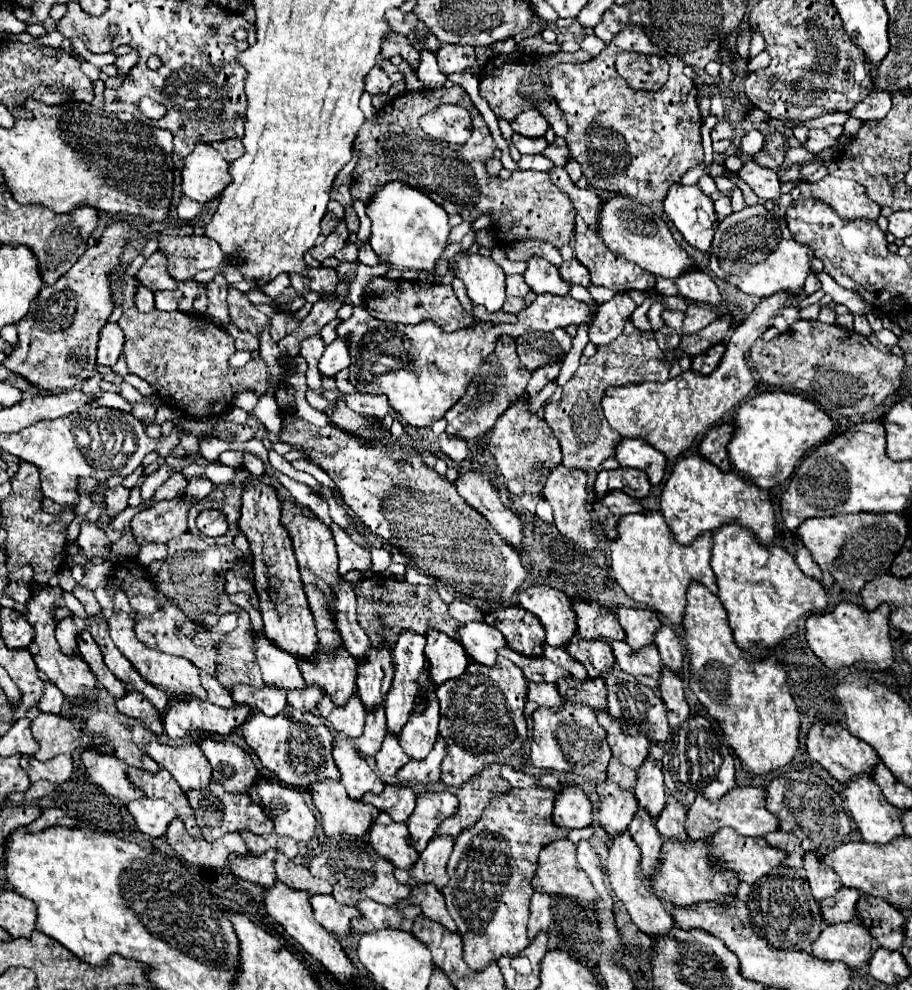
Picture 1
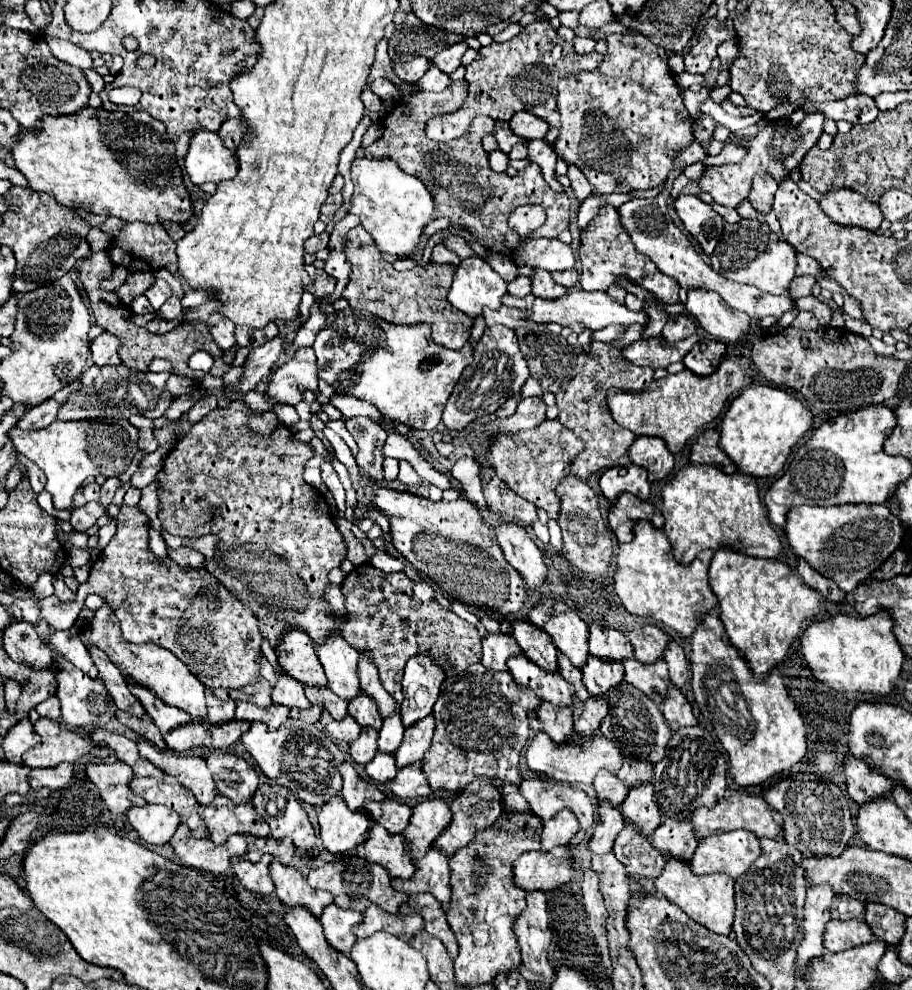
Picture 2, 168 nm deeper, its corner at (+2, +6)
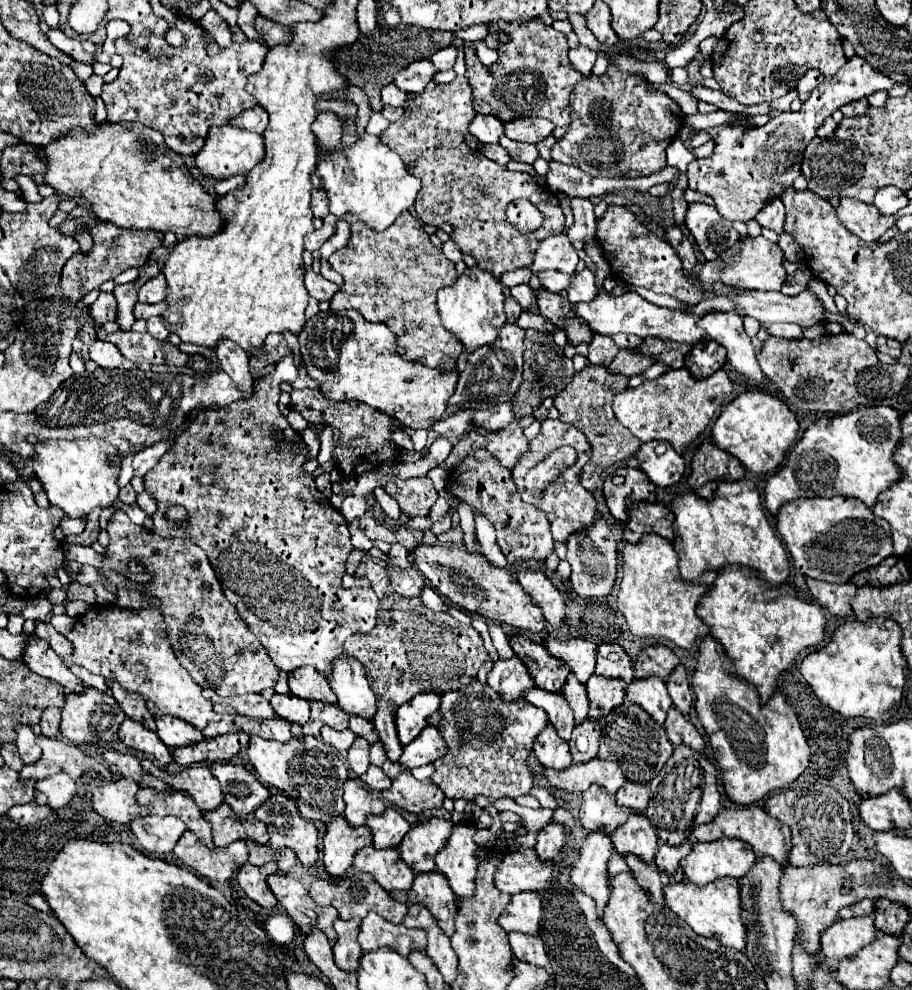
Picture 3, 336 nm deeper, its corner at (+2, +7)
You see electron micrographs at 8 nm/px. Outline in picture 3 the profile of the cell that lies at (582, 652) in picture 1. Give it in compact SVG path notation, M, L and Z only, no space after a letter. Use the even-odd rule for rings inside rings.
M593 675L585 683L585 689L591 701L591 719L603 719L611 709L619 707L625 697L625 681L609 681L609 677Z

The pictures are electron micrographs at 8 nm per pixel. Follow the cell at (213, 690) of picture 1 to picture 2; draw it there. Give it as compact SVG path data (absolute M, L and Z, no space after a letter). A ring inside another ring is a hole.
M205 688L205 694L207 694L207 708L209 708L207 722L211 722L211 724L221 724L221 722L229 722L229 720L233 720L235 704L227 704L227 702L215 700L209 688Z

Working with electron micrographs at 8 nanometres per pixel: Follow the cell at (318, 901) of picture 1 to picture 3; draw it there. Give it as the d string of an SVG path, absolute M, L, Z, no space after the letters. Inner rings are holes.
M337 919L333 923L335 931L337 931L337 941L333 945L333 953L335 953L335 963L341 969L349 969L355 971L359 965L359 957L363 955L359 943L357 943L357 927L361 925L361 921L357 919Z

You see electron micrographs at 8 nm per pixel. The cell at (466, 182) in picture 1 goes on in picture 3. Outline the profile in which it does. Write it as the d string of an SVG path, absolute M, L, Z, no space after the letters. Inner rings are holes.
M455 77L449 85L437 85L433 91L419 93L411 107L405 109L403 117L391 123L379 139L403 159L405 167L413 175L421 177L421 207L415 207L421 223L453 225L455 231L451 239L457 241L461 251L475 257L481 269L487 269L495 277L501 277L505 271L529 267L539 241L563 233L565 215L555 193L543 187L539 191L539 185L529 173L513 173L507 167L501 167L495 161L487 159L479 149L473 151L465 143L469 121L473 121L475 117L471 101L473 93L469 89L467 77ZM519 197L527 197L535 205L541 203L539 211L545 219L535 233L517 233L505 217L505 207L509 205L509 201Z

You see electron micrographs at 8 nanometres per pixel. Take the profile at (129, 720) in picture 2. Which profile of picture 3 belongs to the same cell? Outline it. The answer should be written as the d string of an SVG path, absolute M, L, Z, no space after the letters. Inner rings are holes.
M125 719L119 729L119 739L131 749L153 755L161 765L167 765L171 761L171 753L169 749L165 749L165 743L153 731L145 729L141 723Z

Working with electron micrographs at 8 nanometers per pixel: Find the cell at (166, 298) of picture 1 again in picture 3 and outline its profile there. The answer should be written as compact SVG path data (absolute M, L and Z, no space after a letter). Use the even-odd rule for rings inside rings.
M159 273L157 277L151 277L141 289L139 289L139 301L141 303L159 303L165 301L169 287L165 285L165 275Z

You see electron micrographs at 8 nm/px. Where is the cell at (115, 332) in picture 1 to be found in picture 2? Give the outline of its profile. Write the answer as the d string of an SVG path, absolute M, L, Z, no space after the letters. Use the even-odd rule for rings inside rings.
M99 334L93 342L91 342L91 358L97 366L117 366L121 364L119 360L119 354L117 354L117 348L119 348L119 342L117 338L113 338L113 334Z

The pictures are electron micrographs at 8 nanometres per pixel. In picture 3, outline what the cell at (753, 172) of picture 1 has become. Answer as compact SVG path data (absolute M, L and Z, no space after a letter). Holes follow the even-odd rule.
M773 197L773 201L769 201L769 205L765 205L765 209L761 209L761 213L757 213L755 217L763 227L773 229L775 233L783 231L783 221L785 221L785 209L779 197Z

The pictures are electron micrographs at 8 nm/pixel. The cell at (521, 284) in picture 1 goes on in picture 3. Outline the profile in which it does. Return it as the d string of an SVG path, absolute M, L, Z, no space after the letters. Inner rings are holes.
M523 283L523 285L517 285L517 287L511 287L511 295L523 305L523 309L529 309L529 305L535 301L535 295L533 295L533 289Z

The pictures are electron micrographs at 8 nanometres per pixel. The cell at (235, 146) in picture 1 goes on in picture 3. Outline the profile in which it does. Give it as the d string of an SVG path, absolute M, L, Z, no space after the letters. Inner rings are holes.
M255 105L253 109L247 109L245 113L233 117L233 121L229 121L229 123L239 127L239 129L247 129L247 131L253 131L253 133L263 133L267 129L267 113L265 113L265 109Z

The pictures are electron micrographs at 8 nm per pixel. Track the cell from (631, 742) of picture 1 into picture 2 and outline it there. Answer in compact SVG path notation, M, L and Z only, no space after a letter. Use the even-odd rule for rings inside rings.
M625 758L621 770L617 772L617 778L621 782L625 782L627 790L639 786L639 784L647 784L653 780L653 766L647 762L639 762L639 760L631 760Z

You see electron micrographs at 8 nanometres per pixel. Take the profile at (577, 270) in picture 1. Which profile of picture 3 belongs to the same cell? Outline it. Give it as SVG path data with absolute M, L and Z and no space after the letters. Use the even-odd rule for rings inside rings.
M543 271L539 273L539 279L541 279L541 285L545 285L553 293L563 293L571 283L571 275L557 273L557 271Z

